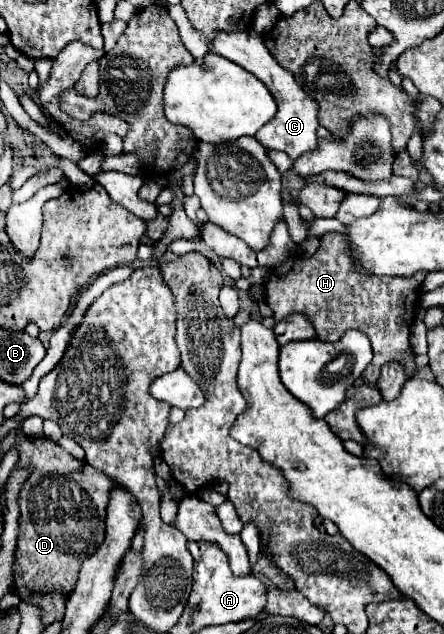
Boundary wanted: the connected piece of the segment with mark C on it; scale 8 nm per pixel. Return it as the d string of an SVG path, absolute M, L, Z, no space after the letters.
M246 31L244 33L216 33L214 41L210 41L210 51L234 61L240 67L244 67L246 71L256 75L270 89L272 97L278 103L278 113L254 137L260 143L264 143L264 147L284 151L290 159L296 159L302 153L316 149L316 145L318 145L318 137L316 137L318 103L308 93L304 93L304 89L294 81L292 73L288 73L284 67L280 67L276 63L276 59L266 49L264 41L260 41L260 39L262 37L256 31L250 31L250 33L246 33Z

